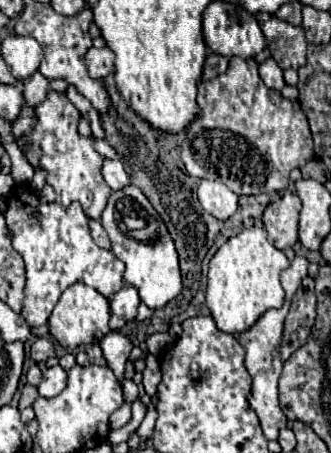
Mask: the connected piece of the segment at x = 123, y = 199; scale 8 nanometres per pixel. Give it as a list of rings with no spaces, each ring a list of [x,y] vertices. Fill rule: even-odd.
[[[128,185],[120,191],[114,191],[100,221],[112,241],[112,253],[126,265],[124,281],[138,289],[140,299],[150,309],[160,309],[176,295],[180,295],[182,275],[178,267],[178,253],[170,235],[166,235],[166,225],[138,187]]]

